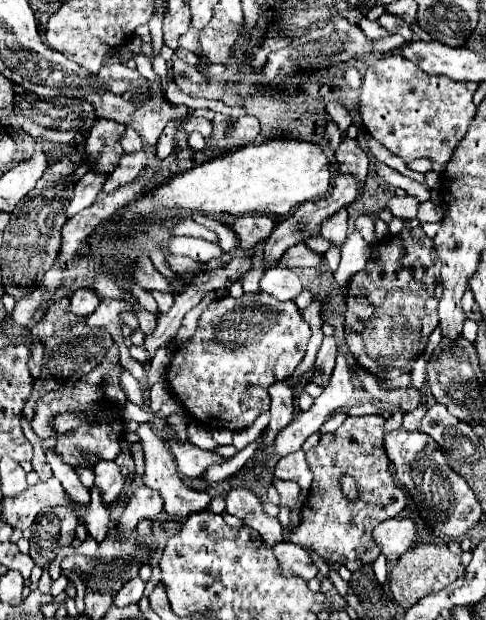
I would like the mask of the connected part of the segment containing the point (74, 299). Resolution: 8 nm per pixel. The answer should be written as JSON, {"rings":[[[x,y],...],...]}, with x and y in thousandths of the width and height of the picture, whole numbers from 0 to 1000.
{"rings":[[[163,466],[146,476],[146,489],[142,489],[142,505],[154,508],[183,508],[200,498],[200,492],[208,489],[208,482],[195,476],[195,469],[183,466]]]}

